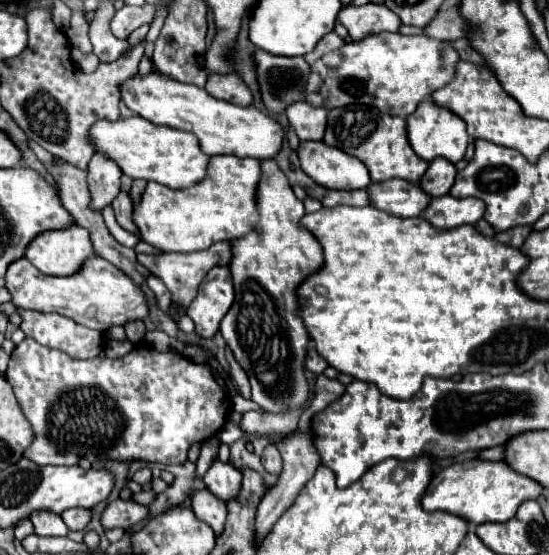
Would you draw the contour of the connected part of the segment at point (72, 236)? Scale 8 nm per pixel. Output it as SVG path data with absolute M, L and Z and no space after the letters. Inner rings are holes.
M79 225L43 231L25 249L25 257L45 275L73 275L87 255L95 253L89 231Z

